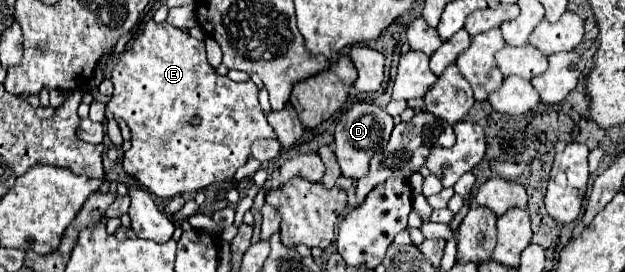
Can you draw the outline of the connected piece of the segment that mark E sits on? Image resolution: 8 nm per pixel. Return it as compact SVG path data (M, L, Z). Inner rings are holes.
M150 19L144 25L142 33L114 65L112 83L114 95L106 107L116 117L122 117L132 131L132 147L124 153L122 161L124 171L126 175L134 175L140 185L160 199L172 199L182 193L200 191L214 181L232 179L236 169L246 165L250 145L256 139L276 137L258 103L258 87L254 81L236 83L228 77L218 77L206 61L204 41L192 39L186 31L180 31L166 21L156 23ZM192 117L198 117L200 123L192 125Z

